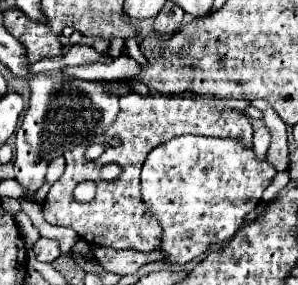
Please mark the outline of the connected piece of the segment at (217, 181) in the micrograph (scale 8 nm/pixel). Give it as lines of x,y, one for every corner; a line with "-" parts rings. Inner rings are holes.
180,135
154,147
142,165
142,199
152,217
162,223
162,247
172,267
186,265
208,251
210,245
230,241
244,225
244,217
262,201
264,189
272,183
276,169
266,161
258,161
252,149
246,149
238,139
216,139
198,135

